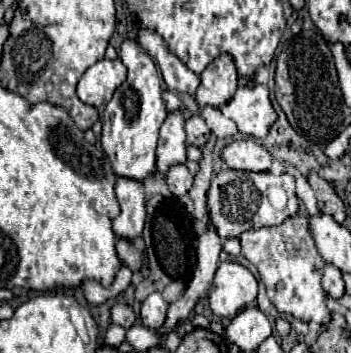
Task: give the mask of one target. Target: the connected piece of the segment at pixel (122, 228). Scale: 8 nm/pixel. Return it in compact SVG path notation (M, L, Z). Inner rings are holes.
M117 181L115 193L121 205L121 213L113 219L113 233L119 239L135 241L141 237L145 225L143 185L133 185L133 181Z

